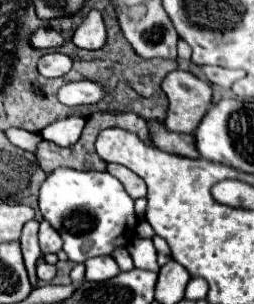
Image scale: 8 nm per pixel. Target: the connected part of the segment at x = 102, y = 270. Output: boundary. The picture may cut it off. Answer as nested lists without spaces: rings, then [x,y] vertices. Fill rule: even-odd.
[[[105,255],[105,257],[91,257],[89,261],[85,261],[85,267],[87,267],[85,279],[87,281],[95,281],[95,283],[107,281],[107,279],[115,277],[121,271],[119,265],[115,263],[115,259],[109,257],[109,255]]]

